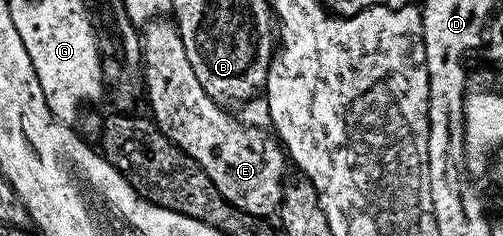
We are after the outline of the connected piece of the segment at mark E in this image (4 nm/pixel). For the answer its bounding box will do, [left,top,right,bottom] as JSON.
[140,18,288,217]

